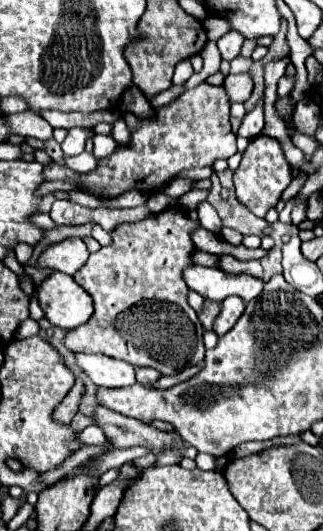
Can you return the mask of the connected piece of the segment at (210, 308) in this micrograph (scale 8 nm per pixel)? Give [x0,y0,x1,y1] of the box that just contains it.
[198,299,222,331]

